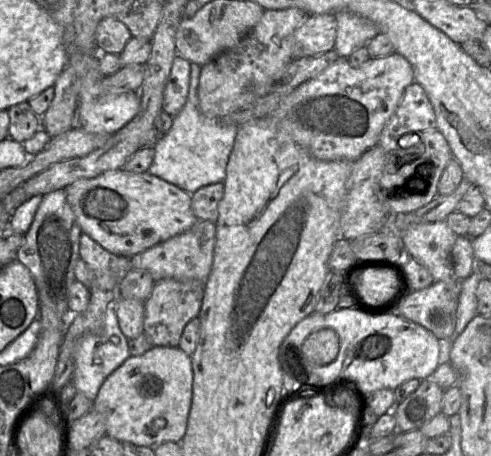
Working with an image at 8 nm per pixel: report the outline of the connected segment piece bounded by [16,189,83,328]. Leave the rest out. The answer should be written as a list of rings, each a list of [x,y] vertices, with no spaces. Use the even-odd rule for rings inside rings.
[[[64,189],[43,196],[33,222],[24,235],[24,243],[16,252],[16,261],[26,266],[34,279],[38,294],[36,319],[39,319],[42,328],[62,327],[63,316],[69,310],[68,291],[76,281],[74,271],[80,258],[82,233]]]

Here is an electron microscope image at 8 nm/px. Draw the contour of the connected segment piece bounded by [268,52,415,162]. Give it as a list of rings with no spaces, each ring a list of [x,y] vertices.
[[[396,52],[371,58],[360,67],[351,66],[347,58],[339,58],[317,77],[295,88],[268,116],[276,117],[280,126],[311,156],[324,161],[354,162],[378,144],[384,126],[398,107],[406,88],[413,82],[415,79],[412,65]]]

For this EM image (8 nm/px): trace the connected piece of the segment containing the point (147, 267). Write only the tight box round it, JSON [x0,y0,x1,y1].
[131,220,216,284]

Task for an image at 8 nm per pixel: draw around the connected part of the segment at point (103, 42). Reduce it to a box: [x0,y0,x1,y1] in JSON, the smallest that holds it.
[96,17,132,55]

